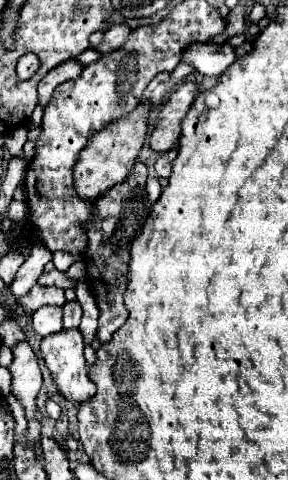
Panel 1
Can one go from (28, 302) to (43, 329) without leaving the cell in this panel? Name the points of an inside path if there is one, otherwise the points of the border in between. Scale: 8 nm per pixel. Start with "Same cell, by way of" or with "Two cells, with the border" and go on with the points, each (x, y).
Two cells, with the border (32, 315), (37, 310), (39, 310), (41, 306), (55, 305), (63, 307)

